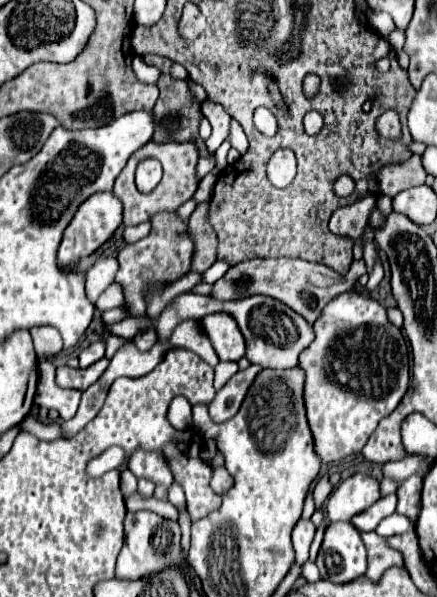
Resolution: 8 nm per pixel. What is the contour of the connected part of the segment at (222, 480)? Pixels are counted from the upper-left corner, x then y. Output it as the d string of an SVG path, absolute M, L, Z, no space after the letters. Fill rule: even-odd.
M213 467L213 479L211 479L211 489L215 493L223 493L233 485L233 477L229 475L229 471L225 467Z

